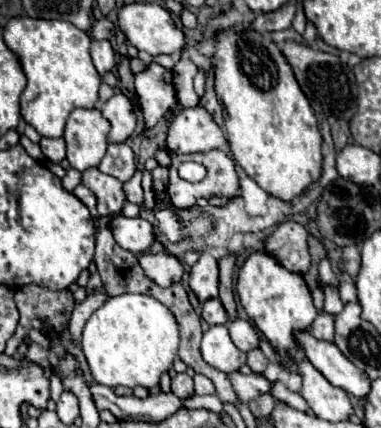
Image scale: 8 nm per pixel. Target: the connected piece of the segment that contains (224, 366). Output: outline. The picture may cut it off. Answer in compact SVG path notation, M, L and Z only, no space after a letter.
M210 326L210 330L204 332L202 356L210 366L214 366L226 374L234 372L242 364L246 364L246 354L234 346L226 326Z

